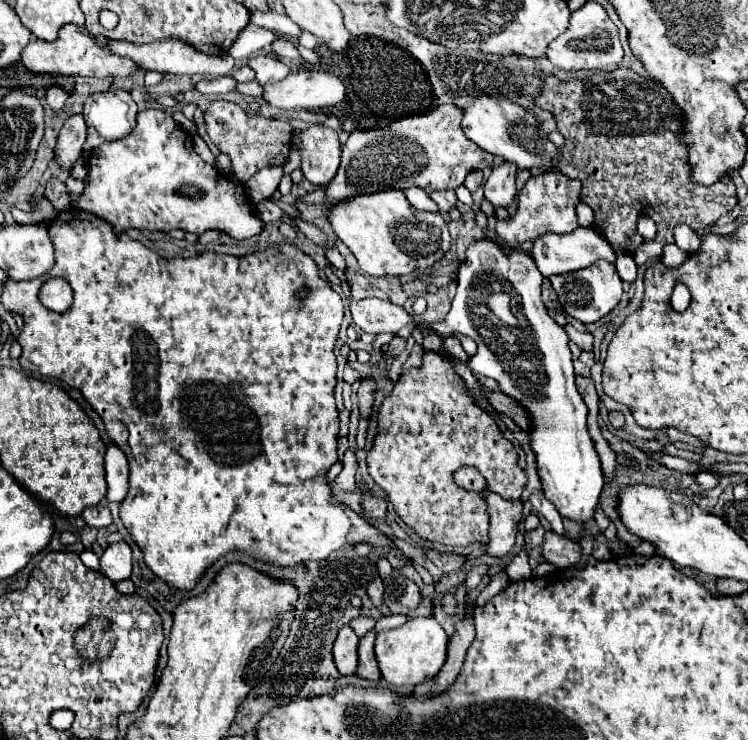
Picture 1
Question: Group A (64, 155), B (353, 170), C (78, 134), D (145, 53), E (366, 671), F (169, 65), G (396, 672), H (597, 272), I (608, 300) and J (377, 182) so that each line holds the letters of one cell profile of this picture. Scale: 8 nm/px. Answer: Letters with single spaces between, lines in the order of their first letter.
A C
B J
D F
E
G
H I

